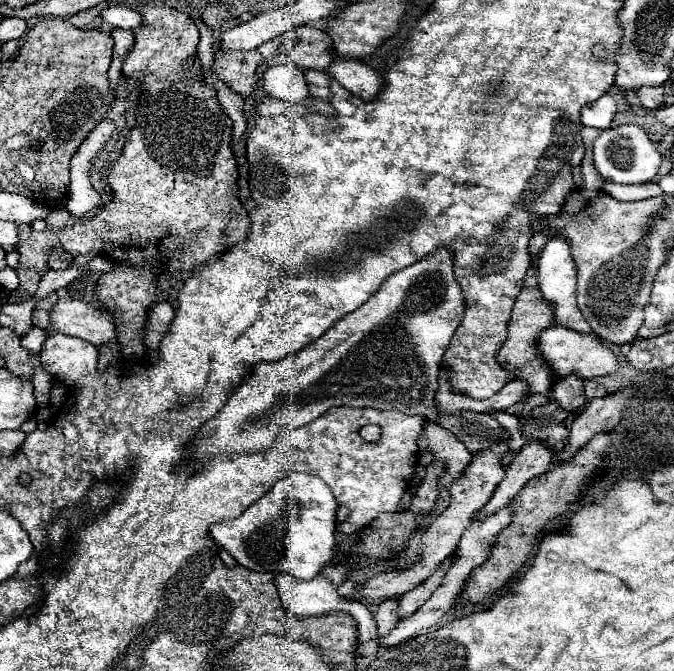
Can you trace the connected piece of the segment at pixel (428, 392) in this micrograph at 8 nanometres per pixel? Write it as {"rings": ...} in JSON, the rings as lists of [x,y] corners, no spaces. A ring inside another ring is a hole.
{"rings":[[[438,250],[420,262],[394,272],[382,288],[350,316],[338,320],[316,342],[306,346],[294,356],[286,356],[278,362],[262,362],[254,368],[254,374],[230,396],[226,408],[208,420],[188,452],[190,458],[212,458],[222,452],[260,452],[274,442],[274,436],[282,426],[300,428],[320,418],[332,406],[352,408],[378,408],[398,410],[414,416],[424,414],[432,422],[438,422],[434,408],[434,394],[438,390],[438,374],[442,354],[448,348],[454,330],[464,316],[464,298],[458,282],[454,280],[452,260],[446,250]]]}

